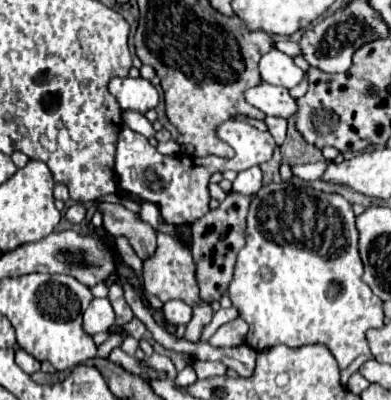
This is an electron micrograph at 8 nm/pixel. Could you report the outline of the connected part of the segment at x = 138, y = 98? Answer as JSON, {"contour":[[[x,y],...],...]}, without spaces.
{"contour":[[[112,78],[108,88],[122,110],[134,110],[144,114],[146,110],[156,108],[160,102],[158,90],[152,86],[150,80],[144,78]]]}

